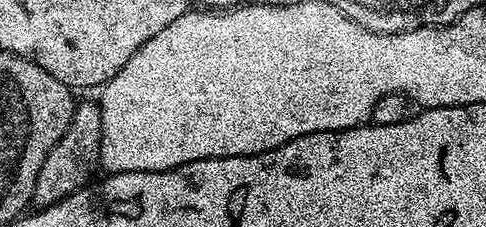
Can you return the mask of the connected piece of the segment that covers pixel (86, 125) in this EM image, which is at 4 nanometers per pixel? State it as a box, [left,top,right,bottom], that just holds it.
[31,103,102,209]

